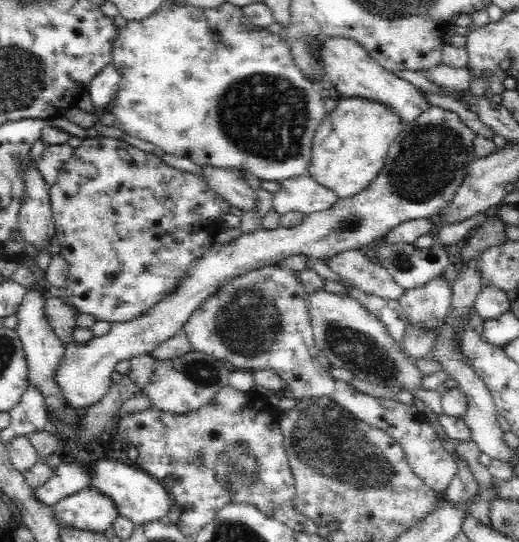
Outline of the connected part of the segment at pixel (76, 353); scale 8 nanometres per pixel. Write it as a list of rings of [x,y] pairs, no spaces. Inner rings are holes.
[[[432,105],[424,107],[416,119],[403,122],[402,131],[390,144],[384,167],[366,189],[359,191],[352,197],[339,199],[330,209],[305,215],[302,223],[297,227],[284,228],[279,226],[273,230],[259,227],[256,231],[242,234],[228,243],[216,242],[210,251],[206,251],[205,255],[196,259],[193,266],[190,267],[186,279],[181,280],[178,291],[174,291],[174,295],[170,295],[154,309],[150,309],[148,313],[131,319],[129,322],[112,324],[104,336],[94,336],[90,341],[84,343],[74,341],[66,344],[62,360],[59,361],[58,368],[55,368],[54,376],[51,376],[50,381],[54,382],[58,398],[62,398],[65,405],[76,409],[85,409],[98,403],[108,393],[112,384],[112,374],[119,362],[130,360],[139,352],[154,351],[158,345],[176,335],[178,330],[187,323],[191,313],[196,311],[210,295],[240,275],[246,275],[250,271],[256,271],[262,267],[276,266],[282,259],[292,255],[304,254],[308,257],[314,257],[314,259],[329,262],[330,259],[334,259],[334,255],[338,256],[346,251],[362,250],[368,247],[374,241],[386,236],[390,229],[406,221],[432,218],[440,207],[446,207],[446,203],[450,203],[450,199],[454,197],[456,189],[463,181],[466,168],[477,158],[473,150],[473,141],[476,136],[477,133],[468,128],[455,112]]]

